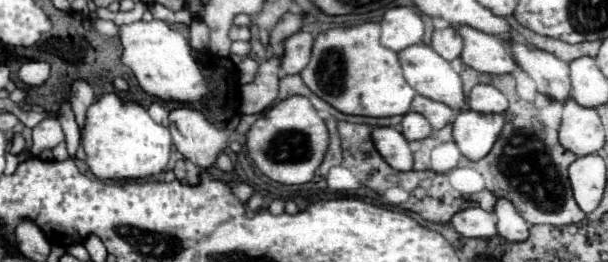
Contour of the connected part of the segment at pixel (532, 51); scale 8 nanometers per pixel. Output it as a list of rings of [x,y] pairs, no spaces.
[[[511,42],[509,46],[519,68],[535,80],[537,92],[541,92],[543,96],[559,104],[563,104],[569,98],[571,94],[569,64],[571,62],[563,62],[545,50],[523,46],[519,42]]]

